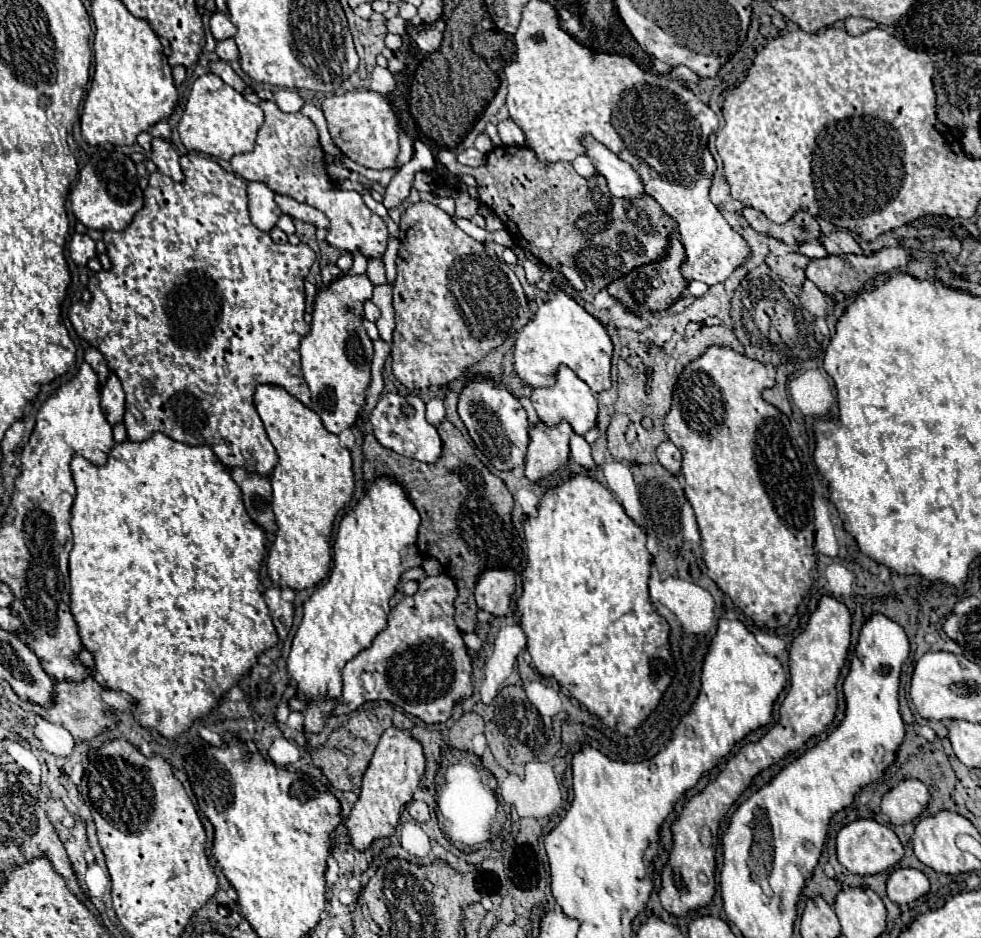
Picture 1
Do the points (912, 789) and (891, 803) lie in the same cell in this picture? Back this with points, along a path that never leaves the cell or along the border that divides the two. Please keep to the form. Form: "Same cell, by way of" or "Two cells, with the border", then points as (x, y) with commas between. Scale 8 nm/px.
Same cell, by way of (899, 795)

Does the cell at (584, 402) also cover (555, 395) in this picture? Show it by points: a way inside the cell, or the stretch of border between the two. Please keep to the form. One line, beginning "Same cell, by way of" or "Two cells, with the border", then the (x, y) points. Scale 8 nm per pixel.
Same cell, by way of (570, 402)

